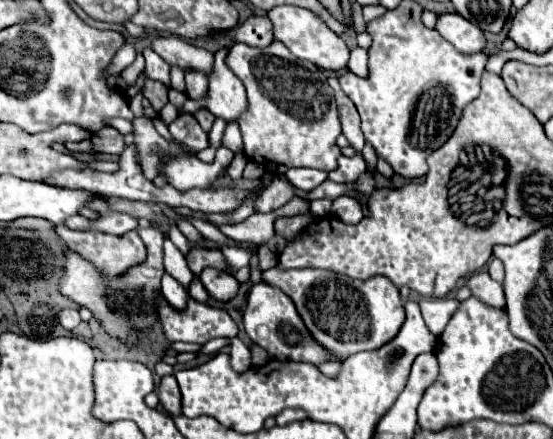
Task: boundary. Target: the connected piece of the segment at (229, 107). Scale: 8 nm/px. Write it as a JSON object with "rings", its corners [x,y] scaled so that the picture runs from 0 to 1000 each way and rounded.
{"rings":[[[403,109],[391,118],[385,173],[378,173],[374,219],[363,232],[338,228],[331,241],[335,255],[349,260],[349,255],[356,255],[360,241],[371,241],[378,255],[385,255],[392,269],[403,269],[407,278],[425,278],[447,255],[443,196],[407,150],[407,130],[412,116],[412,109]]]}

